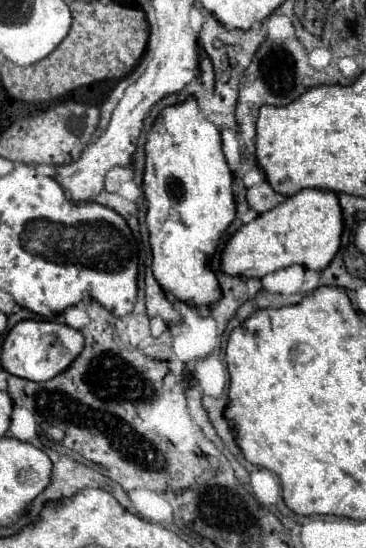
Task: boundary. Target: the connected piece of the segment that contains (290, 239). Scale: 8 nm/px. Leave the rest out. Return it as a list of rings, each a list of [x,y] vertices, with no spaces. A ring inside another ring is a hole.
[[[300,190],[280,206],[244,224],[222,252],[222,272],[230,276],[264,278],[270,272],[300,264],[310,270],[324,270],[340,250],[344,230],[338,194],[332,190]]]

